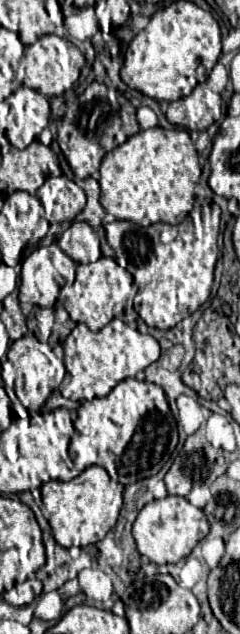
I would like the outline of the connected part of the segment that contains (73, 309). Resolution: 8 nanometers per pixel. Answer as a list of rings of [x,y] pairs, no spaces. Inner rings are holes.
[[[101,257],[95,263],[87,263],[87,265],[77,265],[77,279],[71,285],[71,289],[67,291],[67,295],[63,295],[60,290],[58,301],[63,303],[67,313],[75,323],[85,323],[91,331],[99,331],[103,329],[109,321],[119,318],[131,327],[137,326],[138,315],[133,306],[133,299],[137,293],[136,286],[132,275],[126,270],[125,275],[129,281],[121,281],[121,269],[111,257]],[[121,283],[129,285],[127,287],[127,295],[125,301],[121,301]]]

